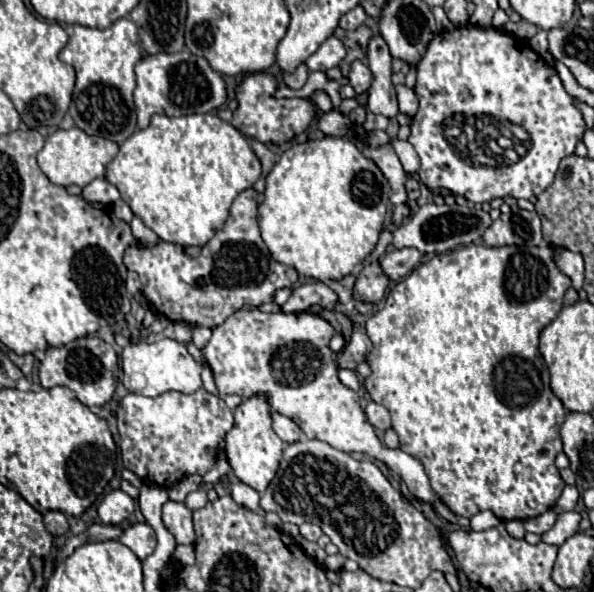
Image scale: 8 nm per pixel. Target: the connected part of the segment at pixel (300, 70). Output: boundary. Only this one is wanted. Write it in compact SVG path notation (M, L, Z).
M300 63L300 67L296 67L294 73L284 73L282 79L290 89L300 89L300 87L304 87L304 83L308 79L308 69L304 63Z

